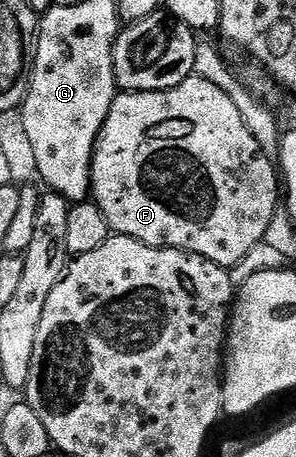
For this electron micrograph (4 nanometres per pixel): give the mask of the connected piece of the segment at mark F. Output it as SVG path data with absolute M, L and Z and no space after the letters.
M191 76L179 87L171 87L167 91L154 93L126 93L118 92L117 98L111 103L111 111L103 123L93 148L93 162L91 163L91 200L107 215L107 223L114 234L130 237L144 245L156 249L182 249L184 253L194 253L216 265L236 267L239 259L251 251L251 247L262 244L267 227L271 227L271 219L279 212L279 169L264 151L255 143L255 135L247 131L247 123L243 123L243 115L235 108L235 103L215 87L207 79Z

